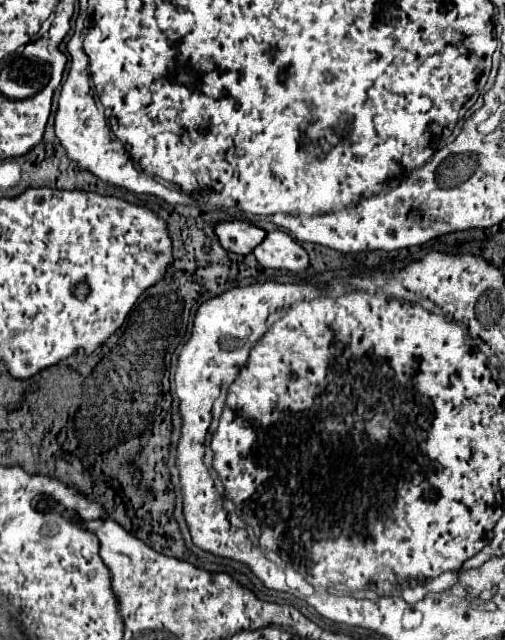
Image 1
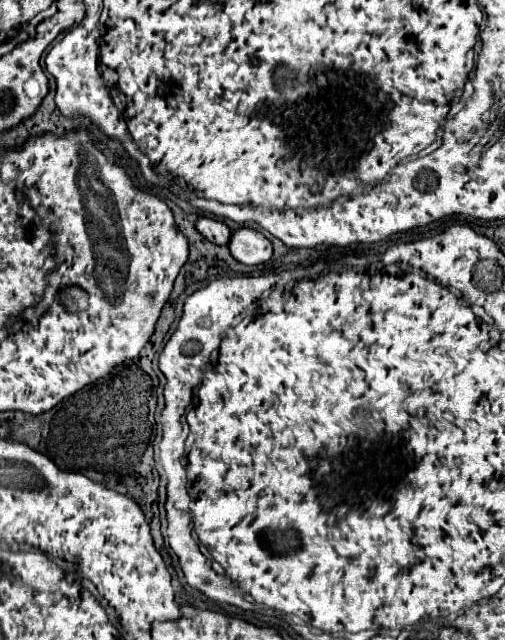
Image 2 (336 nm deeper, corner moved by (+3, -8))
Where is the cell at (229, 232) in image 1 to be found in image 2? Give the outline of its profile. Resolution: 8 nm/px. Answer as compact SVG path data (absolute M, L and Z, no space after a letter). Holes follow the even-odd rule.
M200 218L198 224L196 224L196 230L198 230L206 240L210 240L210 242L214 242L214 244L218 244L218 246L226 246L228 240L230 240L230 236L232 236L230 228L228 228L224 222L212 220L212 218Z

